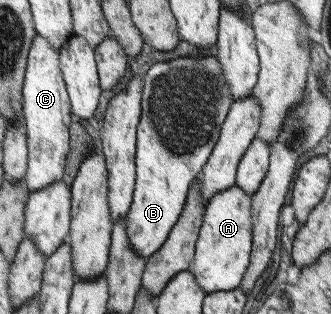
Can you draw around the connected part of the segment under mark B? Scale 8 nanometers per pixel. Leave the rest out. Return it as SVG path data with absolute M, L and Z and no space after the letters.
M215 56L185 57L160 60L145 75L144 116L140 125L138 148L138 184L129 222L129 241L137 253L149 259L167 244L173 229L180 223L188 205L189 188L199 177L203 166L211 159L213 148L220 139L221 126L234 103L232 91L225 79L221 62Z

